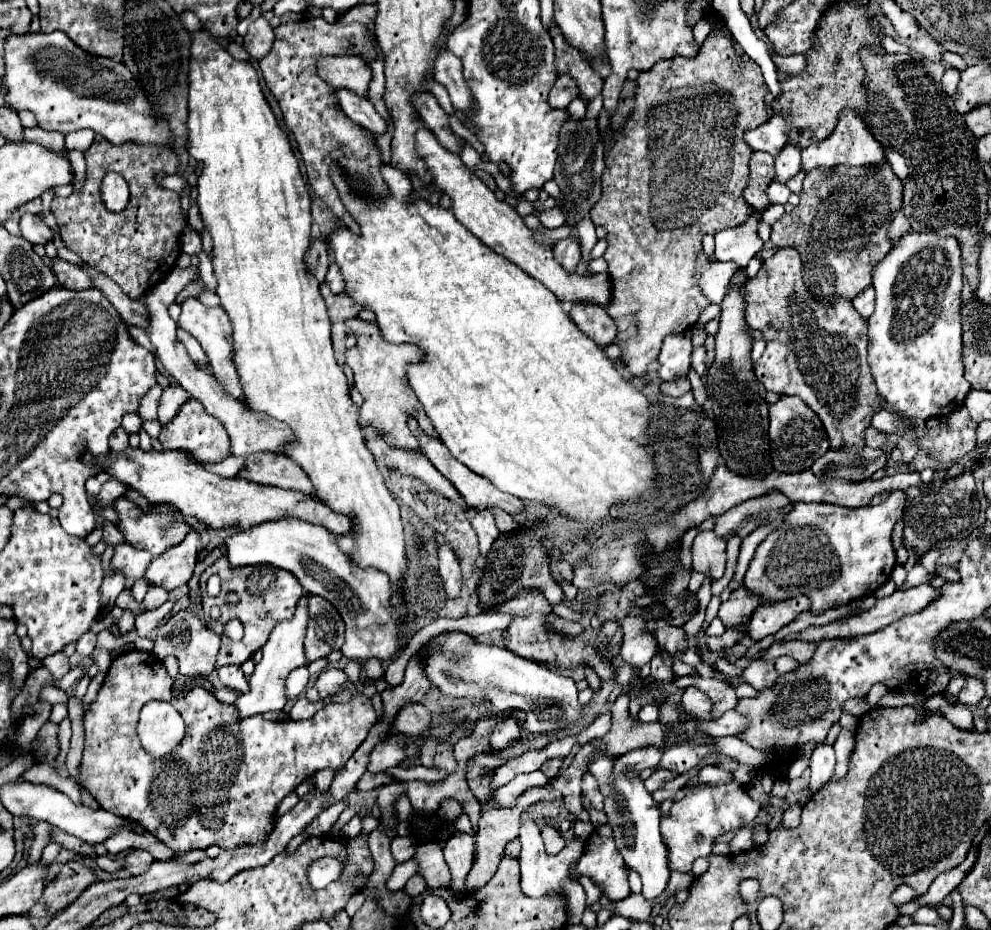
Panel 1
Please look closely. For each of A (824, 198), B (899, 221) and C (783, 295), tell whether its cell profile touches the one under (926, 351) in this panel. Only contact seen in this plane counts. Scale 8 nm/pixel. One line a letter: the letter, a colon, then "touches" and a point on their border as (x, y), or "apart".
A: touches (878, 262)
B: touches (902, 235)
C: touches (868, 366)

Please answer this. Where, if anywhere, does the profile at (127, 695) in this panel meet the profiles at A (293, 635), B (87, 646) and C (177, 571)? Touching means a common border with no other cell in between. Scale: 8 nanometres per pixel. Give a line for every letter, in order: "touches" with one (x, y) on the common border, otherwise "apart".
A: touches (243, 718)
B: apart
C: apart

